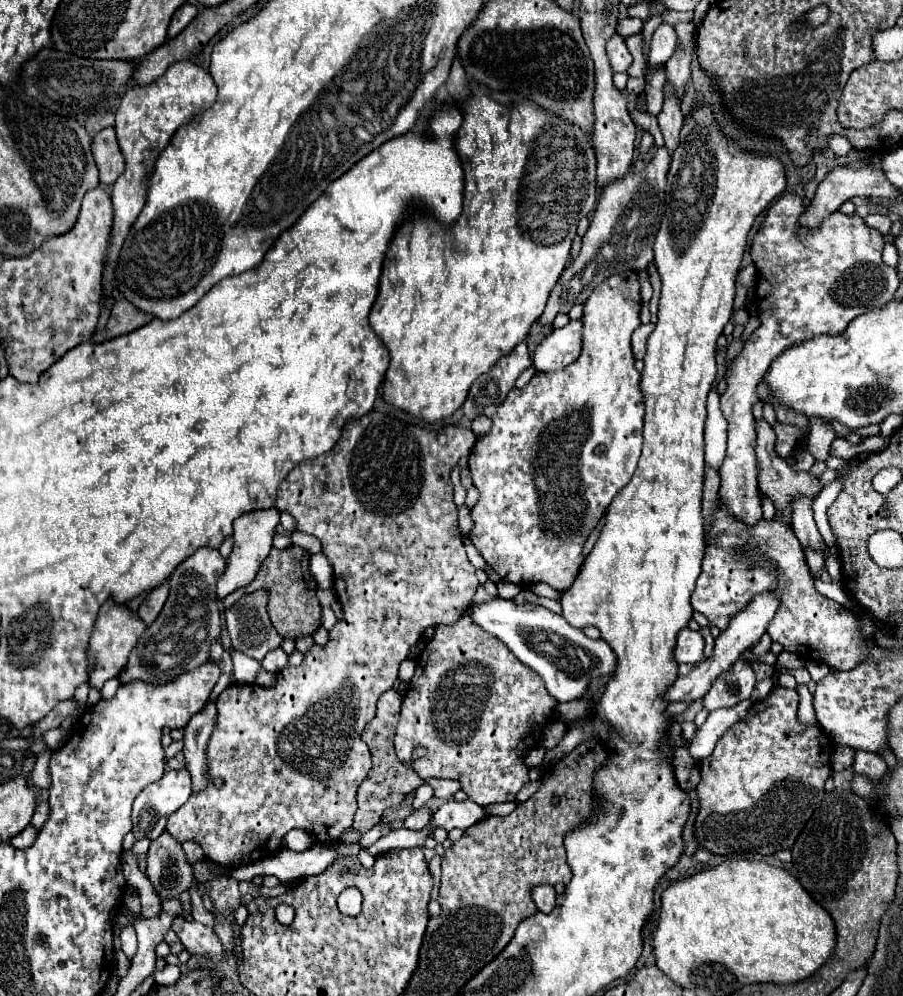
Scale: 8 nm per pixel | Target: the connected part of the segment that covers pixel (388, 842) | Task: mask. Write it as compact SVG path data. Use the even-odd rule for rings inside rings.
M429 826L421 832L411 832L407 828L401 828L401 830L391 830L387 836L381 836L375 844L367 846L365 850L373 856L379 856L379 854L385 854L389 850L397 850L397 848L413 848L413 846L423 846L423 840L427 838L427 832L429 832Z

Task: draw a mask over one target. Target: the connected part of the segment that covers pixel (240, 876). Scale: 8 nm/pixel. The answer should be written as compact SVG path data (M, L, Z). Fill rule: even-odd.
M339 842L337 850L321 846L321 844L315 844L313 848L305 852L293 852L289 848L281 848L279 854L275 856L271 854L267 858L257 860L255 864L235 868L229 874L235 880L247 880L247 882L259 874L273 874L281 882L295 882L311 874L321 874L341 856L359 856L361 850L363 846L359 846L359 842L353 842L353 844Z

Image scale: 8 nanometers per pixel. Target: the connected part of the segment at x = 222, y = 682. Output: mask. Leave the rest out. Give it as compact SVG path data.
M221 674L219 676L219 680L217 680L217 684L213 686L213 692L211 692L211 698L209 698L209 702L215 702L217 700L217 696L229 686L229 684L233 684L233 674Z

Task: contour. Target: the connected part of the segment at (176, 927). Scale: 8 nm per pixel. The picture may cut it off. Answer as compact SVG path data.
M177 918L173 922L173 932L179 936L181 944L185 946L185 950L189 950L195 956L211 956L215 958L215 964L219 964L223 958L223 944L219 942L217 934L213 932L213 928L207 928L199 922L189 922L185 918Z

